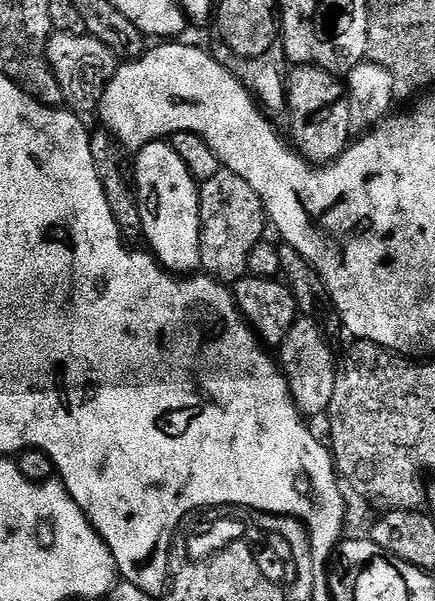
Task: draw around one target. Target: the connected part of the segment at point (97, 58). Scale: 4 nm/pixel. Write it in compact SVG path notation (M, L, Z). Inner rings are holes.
M53 33L48 39L46 63L50 68L51 78L56 78L55 86L69 99L71 110L76 113L95 112L102 101L104 90L114 77L118 66L118 55L99 39L87 33L80 35L60 35Z

